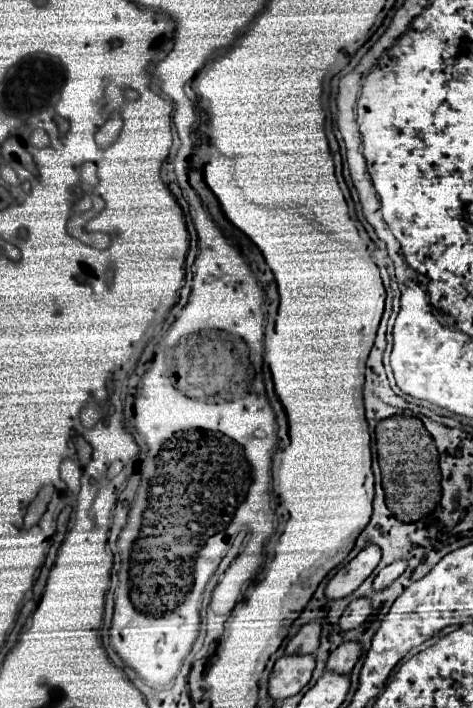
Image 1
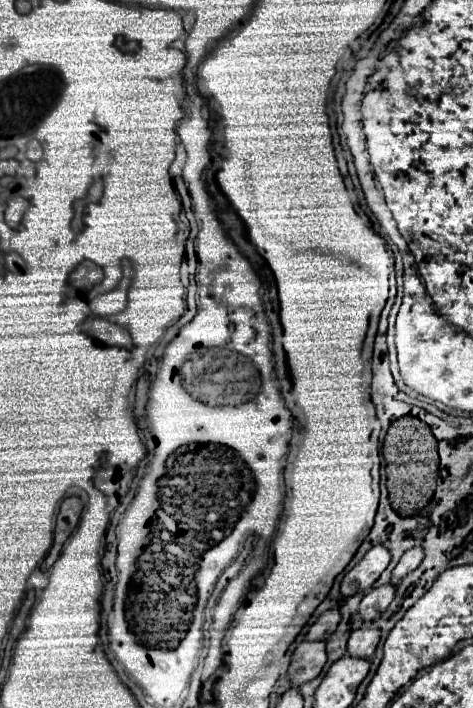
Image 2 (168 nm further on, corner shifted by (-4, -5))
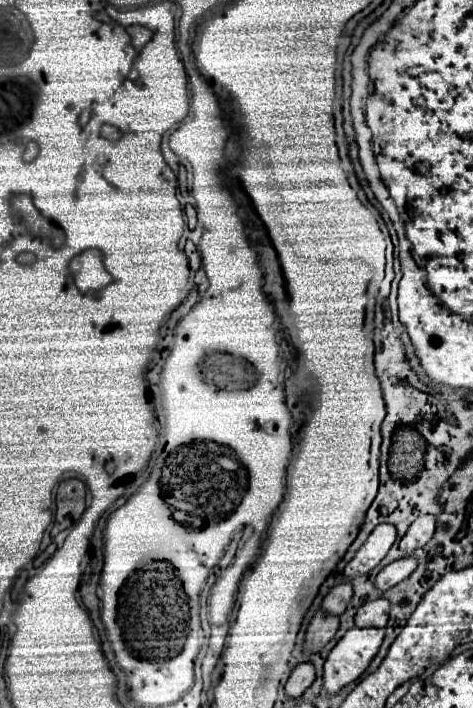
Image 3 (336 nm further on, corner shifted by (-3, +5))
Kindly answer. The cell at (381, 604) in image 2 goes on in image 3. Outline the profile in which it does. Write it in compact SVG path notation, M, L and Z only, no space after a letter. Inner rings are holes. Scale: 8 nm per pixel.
M401 558L401 560L395 560L391 562L389 566L385 566L377 578L375 578L375 588L385 592L389 588L393 588L395 584L399 584L401 580L405 580L407 576L411 576L411 572L415 570L417 562L413 558Z

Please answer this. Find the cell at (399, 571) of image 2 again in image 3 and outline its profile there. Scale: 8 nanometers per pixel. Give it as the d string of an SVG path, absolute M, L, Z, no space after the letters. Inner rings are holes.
M421 516L421 518L417 518L409 526L407 534L401 538L399 550L403 554L407 554L407 556L413 554L415 550L419 550L433 536L433 532L435 532L435 516Z

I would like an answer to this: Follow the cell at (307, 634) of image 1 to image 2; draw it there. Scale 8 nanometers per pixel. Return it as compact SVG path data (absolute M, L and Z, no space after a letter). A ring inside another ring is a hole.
M332 608L328 612L324 612L308 630L306 634L306 640L326 640L338 626L340 622L340 610L338 608Z

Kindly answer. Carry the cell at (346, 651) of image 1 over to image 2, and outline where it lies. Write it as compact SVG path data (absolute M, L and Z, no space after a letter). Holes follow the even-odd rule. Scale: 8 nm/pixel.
M358 628L350 634L348 640L348 654L360 656L360 658L372 658L376 652L376 646L380 642L380 632L378 630L368 630L368 628Z

